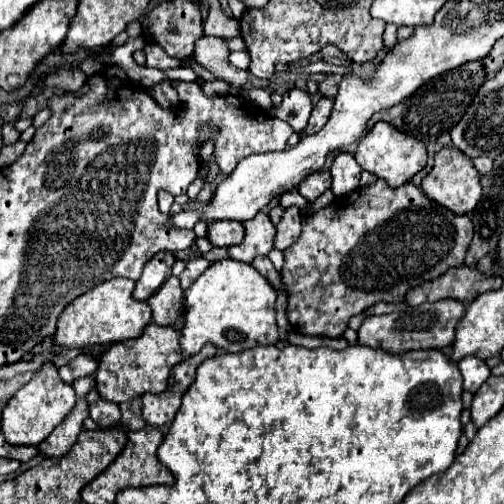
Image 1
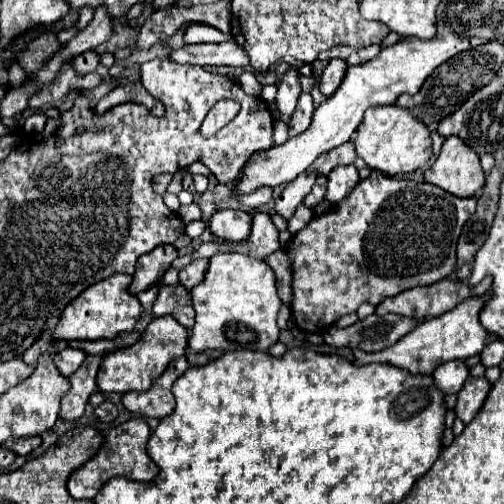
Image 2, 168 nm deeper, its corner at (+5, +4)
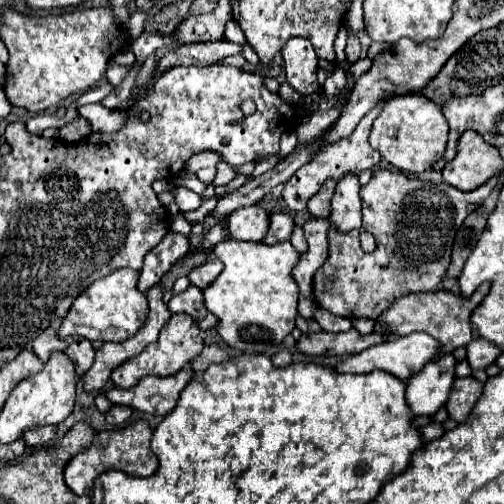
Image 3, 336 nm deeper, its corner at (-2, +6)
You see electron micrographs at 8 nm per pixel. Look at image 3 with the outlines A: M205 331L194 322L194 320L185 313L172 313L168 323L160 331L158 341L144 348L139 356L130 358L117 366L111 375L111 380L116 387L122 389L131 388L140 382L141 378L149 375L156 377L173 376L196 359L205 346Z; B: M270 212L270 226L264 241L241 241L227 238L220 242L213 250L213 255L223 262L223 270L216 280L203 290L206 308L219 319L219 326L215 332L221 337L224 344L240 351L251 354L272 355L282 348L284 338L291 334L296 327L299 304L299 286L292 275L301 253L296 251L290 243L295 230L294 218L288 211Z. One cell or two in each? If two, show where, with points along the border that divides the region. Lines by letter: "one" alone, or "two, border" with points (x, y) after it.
A: one
B: two, border (262, 241), (268, 244), (283, 240), (288, 241)

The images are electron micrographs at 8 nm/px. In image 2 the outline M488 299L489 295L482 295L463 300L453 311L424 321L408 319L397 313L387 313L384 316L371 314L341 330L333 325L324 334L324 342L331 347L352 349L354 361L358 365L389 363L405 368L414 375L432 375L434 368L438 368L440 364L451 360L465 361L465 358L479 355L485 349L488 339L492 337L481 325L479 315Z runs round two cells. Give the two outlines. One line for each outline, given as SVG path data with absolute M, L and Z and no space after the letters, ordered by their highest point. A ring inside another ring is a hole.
M482 295L478 298L463 300L461 304L453 308L453 311L436 316L436 319L420 321L420 324L413 331L408 332L407 336L402 337L397 344L393 344L382 352L367 353L355 349L354 361L358 365L389 363L398 368L405 368L414 375L432 375L434 368L438 368L440 364L451 360L465 361L465 358L479 355L488 344L488 339L492 338L479 320L481 310L487 304L488 299L489 295Z
M387 313L384 316L371 314L358 319L353 326L337 328L333 325L324 334L324 342L331 347L346 347L362 352L382 352L390 348L408 332L413 331L420 324L417 319L398 316L397 313Z

